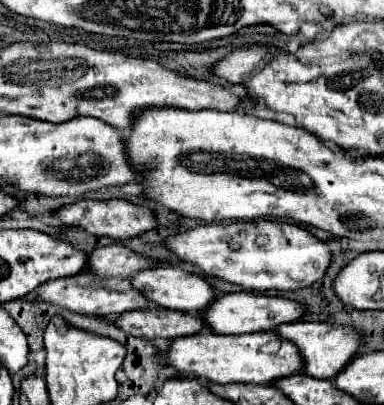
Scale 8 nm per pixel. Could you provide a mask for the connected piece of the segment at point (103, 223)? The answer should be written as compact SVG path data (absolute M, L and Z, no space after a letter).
M82 199L82 201L76 201L72 205L66 205L66 207L58 209L54 213L54 217L60 219L60 221L64 221L66 225L76 225L80 229L86 229L88 233L112 237L116 241L126 241L126 239L132 239L136 235L142 235L142 233L158 227L156 211L154 209L140 207L140 205L132 205L126 199L108 199L108 201Z

